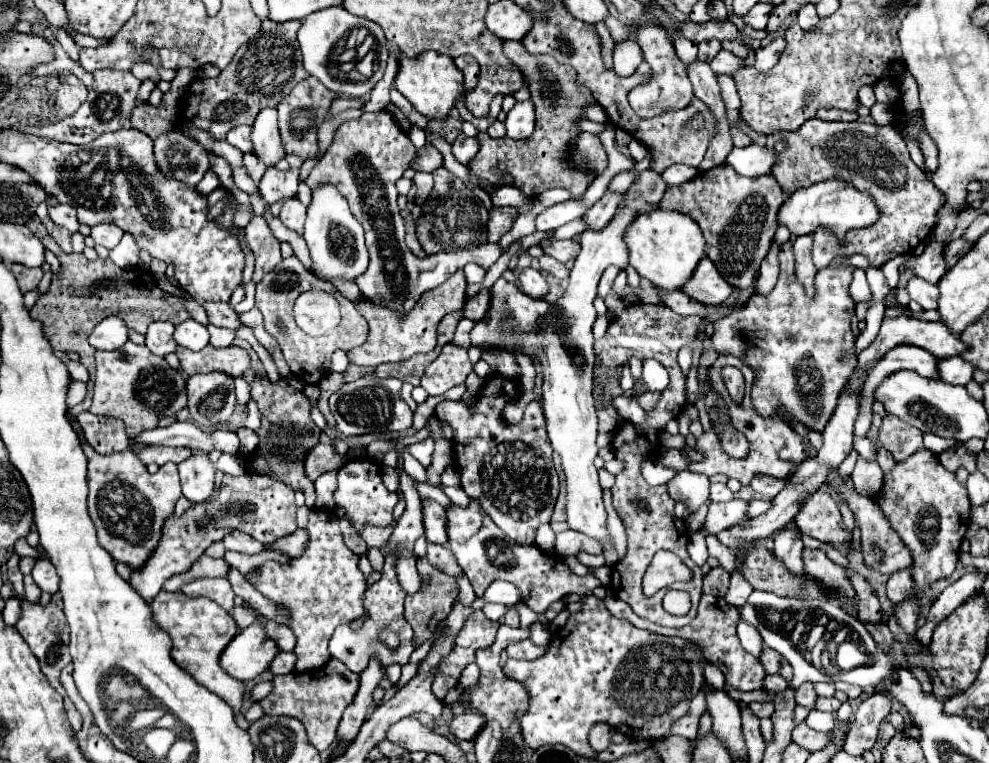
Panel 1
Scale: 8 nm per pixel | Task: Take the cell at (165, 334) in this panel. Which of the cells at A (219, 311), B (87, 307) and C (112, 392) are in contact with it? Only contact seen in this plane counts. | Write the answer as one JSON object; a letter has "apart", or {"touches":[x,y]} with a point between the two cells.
{"A":"apart","B":{"touches":[160,320]},"C":{"touches":[152,351]}}

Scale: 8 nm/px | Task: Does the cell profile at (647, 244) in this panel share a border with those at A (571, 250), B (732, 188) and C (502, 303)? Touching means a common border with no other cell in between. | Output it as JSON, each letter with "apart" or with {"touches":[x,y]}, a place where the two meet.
{"A":"apart","B":{"touches":[693,220]},"C":{"touches":[628,226]}}

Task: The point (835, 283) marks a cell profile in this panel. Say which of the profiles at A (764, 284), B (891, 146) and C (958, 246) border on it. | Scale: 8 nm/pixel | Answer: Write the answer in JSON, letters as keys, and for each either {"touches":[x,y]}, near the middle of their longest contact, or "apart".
{"A":{"touches":[777,275]},"B":{"touches":[864,257]},"C":"apart"}

